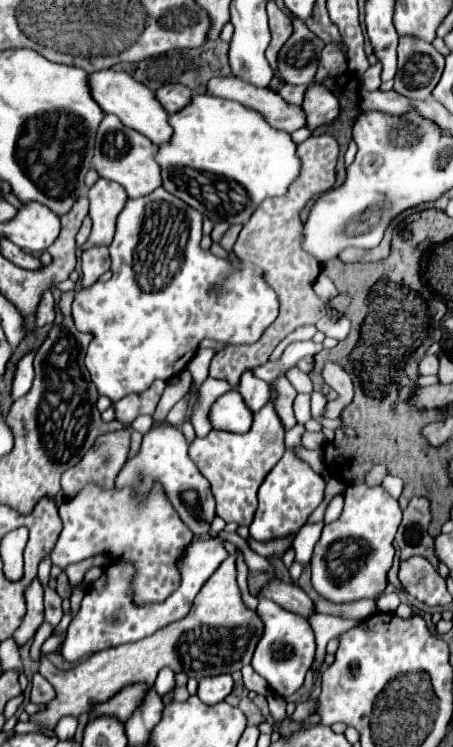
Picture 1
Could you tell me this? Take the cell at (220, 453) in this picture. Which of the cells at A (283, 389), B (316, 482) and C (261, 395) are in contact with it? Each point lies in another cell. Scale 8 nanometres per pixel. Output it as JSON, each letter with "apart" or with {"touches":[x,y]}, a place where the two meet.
{"A":{"touches":[275,409]},"B":{"touches":[261,484]},"C":{"touches":[266,403]}}

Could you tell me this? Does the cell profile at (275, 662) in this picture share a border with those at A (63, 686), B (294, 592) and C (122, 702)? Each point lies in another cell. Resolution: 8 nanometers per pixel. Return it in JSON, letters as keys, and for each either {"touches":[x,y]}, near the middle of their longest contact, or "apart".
{"A":{"touches":[260,635]},"B":{"touches":[284,607]},"C":"apart"}

